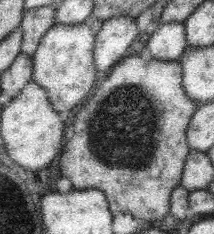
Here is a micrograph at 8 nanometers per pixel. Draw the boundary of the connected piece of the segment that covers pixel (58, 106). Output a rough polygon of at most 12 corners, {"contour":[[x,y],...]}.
{"contour":[[54,24],[33,59],[32,82],[59,114],[101,80],[90,25]]}

